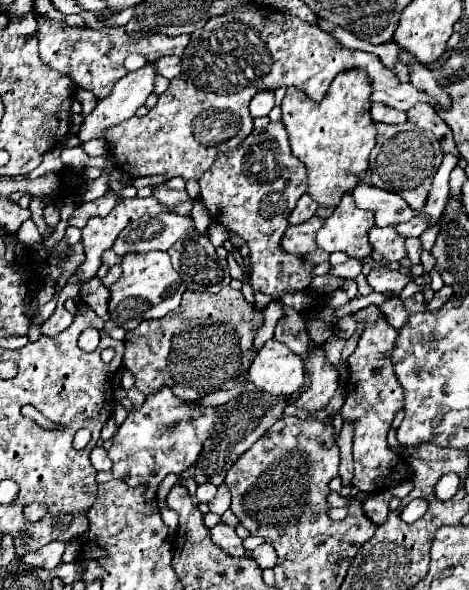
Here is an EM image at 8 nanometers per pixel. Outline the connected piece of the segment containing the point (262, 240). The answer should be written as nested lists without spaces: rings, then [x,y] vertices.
[[[269,122],[267,128],[249,134],[235,150],[219,154],[213,166],[199,178],[199,184],[201,184],[201,200],[211,220],[223,224],[229,232],[239,234],[247,242],[251,258],[253,290],[261,290],[273,296],[273,300],[279,300],[279,296],[287,292],[301,292],[309,288],[311,270],[315,268],[315,264],[303,262],[301,256],[287,254],[281,248],[281,238],[289,226],[289,214],[297,206],[297,200],[307,192],[307,170],[305,166],[299,164],[299,160],[291,152],[283,122]]]

